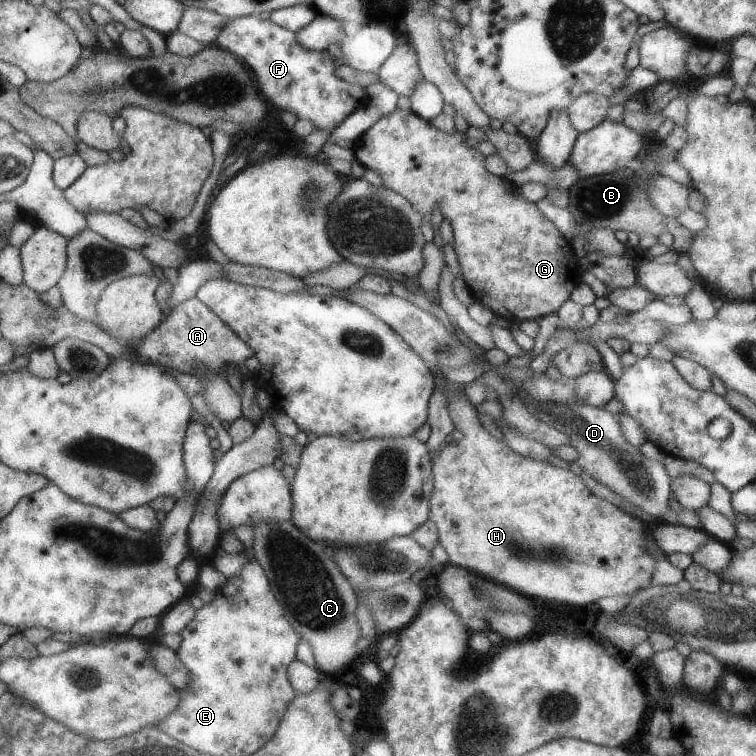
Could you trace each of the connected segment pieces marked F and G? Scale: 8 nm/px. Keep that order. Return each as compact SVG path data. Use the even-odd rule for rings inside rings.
M254 15L228 19L230 22L221 29L215 44L230 52L234 57L237 56L239 60L243 60L243 64L247 64L253 70L257 88L269 106L273 106L277 110L287 110L295 118L309 121L315 132L330 133L357 107L366 106L369 102L365 87L361 87L357 83L348 83L335 76L335 68L338 64L327 50L316 51L302 47L293 31L280 27L269 20L262 21Z
M393 109L389 114L381 115L375 124L372 124L363 134L353 142L354 158L365 168L375 171L381 178L383 186L390 188L393 192L400 194L409 204L422 216L429 217L431 208L438 207L444 223L448 223L452 228L452 247L454 248L457 260L461 267L461 274L464 283L472 293L473 298L481 301L487 308L490 308L497 316L507 322L519 322L522 320L537 320L545 314L556 311L562 302L569 299L569 293L577 284L580 283L582 271L577 265L578 258L573 253L571 241L568 241L557 227L547 220L535 203L529 202L523 198L520 193L520 187L515 183L508 181L505 177L498 177L491 174L485 166L485 156L482 155L475 147L467 146L465 144L465 133L443 132L436 126L433 126L432 121L421 118L413 111L402 111L400 109Z

